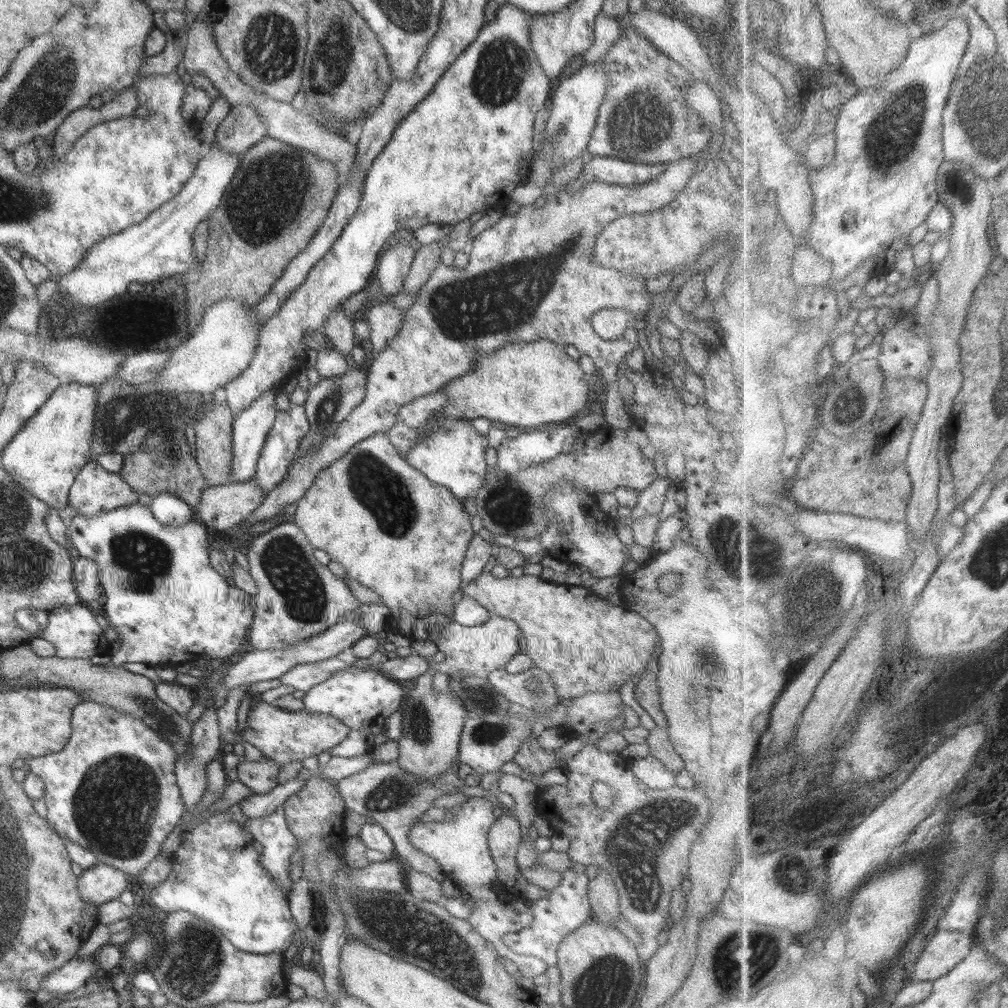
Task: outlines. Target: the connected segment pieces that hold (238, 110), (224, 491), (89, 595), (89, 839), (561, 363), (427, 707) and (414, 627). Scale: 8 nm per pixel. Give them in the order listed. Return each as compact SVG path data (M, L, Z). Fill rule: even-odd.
M233 105L226 118L216 128L213 144L229 154L244 155L248 149L266 137L266 125L254 105Z
M250 478L246 482L235 482L235 484L222 484L221 486L207 487L202 493L200 503L193 508L196 520L207 527L218 531L228 530L232 526L239 526L246 517L252 514L265 500L261 489L255 484L256 480Z
M79 557L72 564L73 582L82 603L94 607L102 606L104 590L100 584L100 568L94 560Z
M81 700L74 706L70 724L72 724L72 734L68 744L60 752L52 752L52 754L46 756L30 757L27 759L26 768L30 772L37 774L42 779L42 782L44 782L44 786L46 786L46 795L42 798L46 804L46 812L48 812L46 814L46 820L52 824L53 830L63 840L67 839L73 844L84 848L86 851L93 852L99 863L108 864L108 866L124 872L133 880L144 872L152 860L155 860L162 854L162 843L167 840L169 834L181 822L182 814L187 811L186 806L184 806L184 801L182 801L182 795L177 786L177 778L175 776L177 756L176 751L174 751L174 745L168 739L164 739L158 731L148 727L146 723L142 723L142 720L132 717L130 713L124 715L124 713L118 711L118 709L114 709L114 707L92 701Z
M536 340L528 343L506 343L495 352L478 356L471 368L457 380L448 382L440 392L445 395L447 404L440 407L437 414L446 419L476 419L484 418L490 421L502 422L508 426L522 428L543 428L546 424L562 423L568 418L581 414L588 408L588 393L596 387L593 379L584 375L579 363L564 353L561 345L550 340Z
M434 671L426 672L412 679L412 686L402 697L402 736L399 746L398 765L422 781L434 781L452 768L458 759L460 734L471 710L452 693L440 693L432 687Z
M379 433L367 440L356 443L344 456L329 464L325 469L317 472L311 488L296 502L296 512L294 515L294 523L296 523L302 532L307 536L310 544L314 548L324 550L328 553L332 562L342 564L342 568L348 572L348 577L360 584L364 584L366 588L374 590L386 608L388 608L389 615L396 620L396 628L403 637L410 639L410 641L423 640L430 641L436 644L443 638L443 628L450 622L455 622L453 619L454 600L452 595L458 592L463 586L461 578L461 566L467 552L468 545L472 537L476 534L472 529L472 517L463 506L463 501L456 499L447 489L440 487L433 482L430 482L420 471L412 468L411 464L402 456L396 447L387 438L386 433Z

